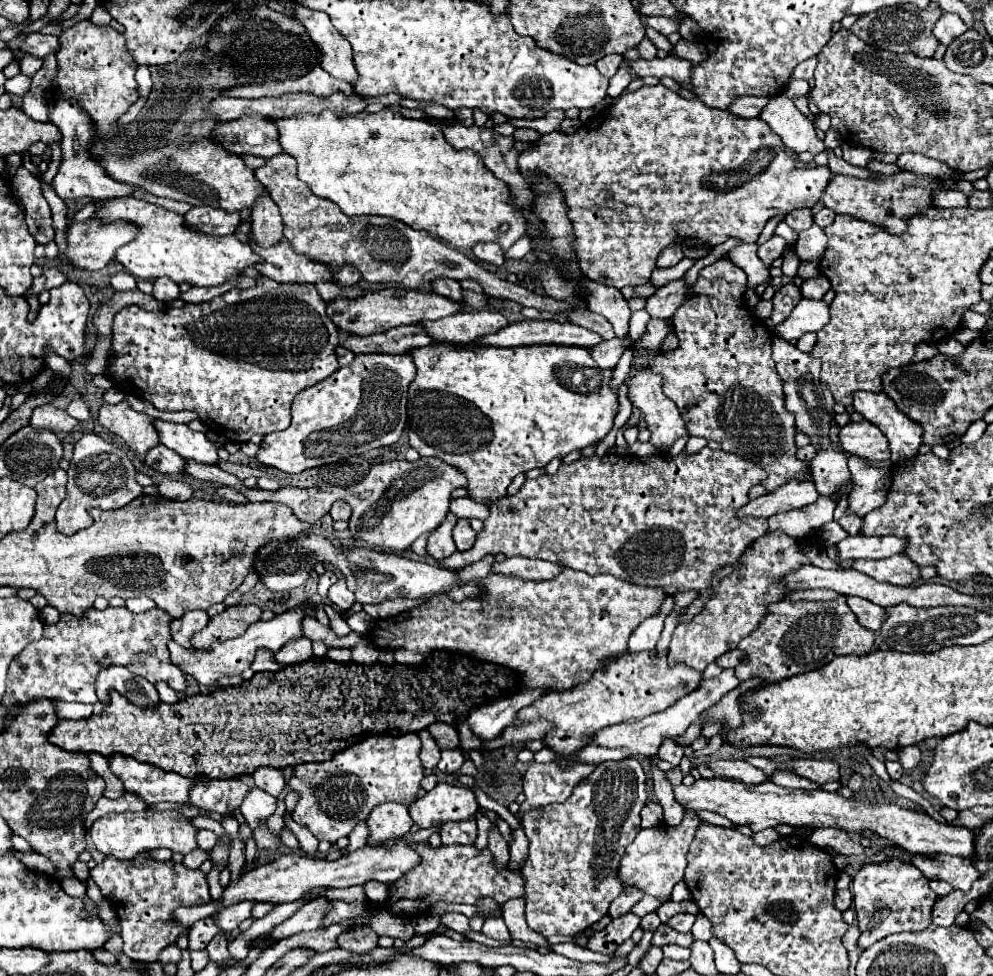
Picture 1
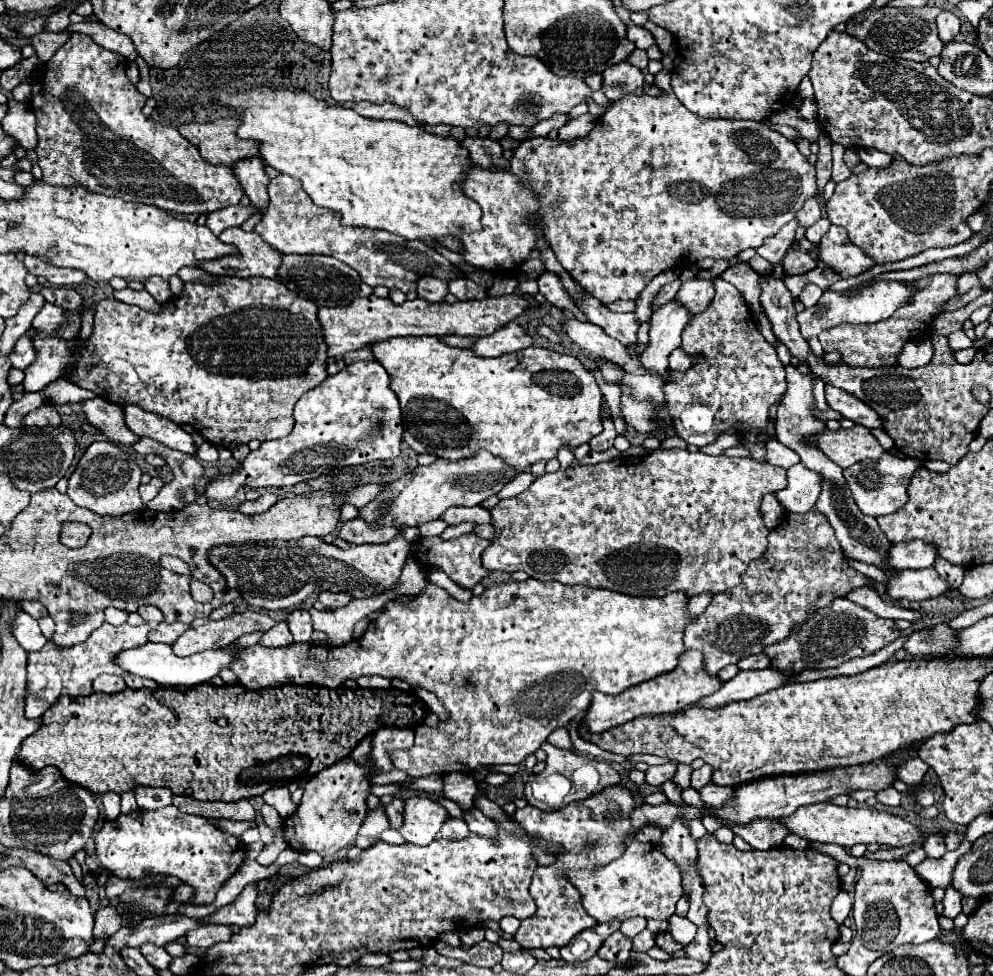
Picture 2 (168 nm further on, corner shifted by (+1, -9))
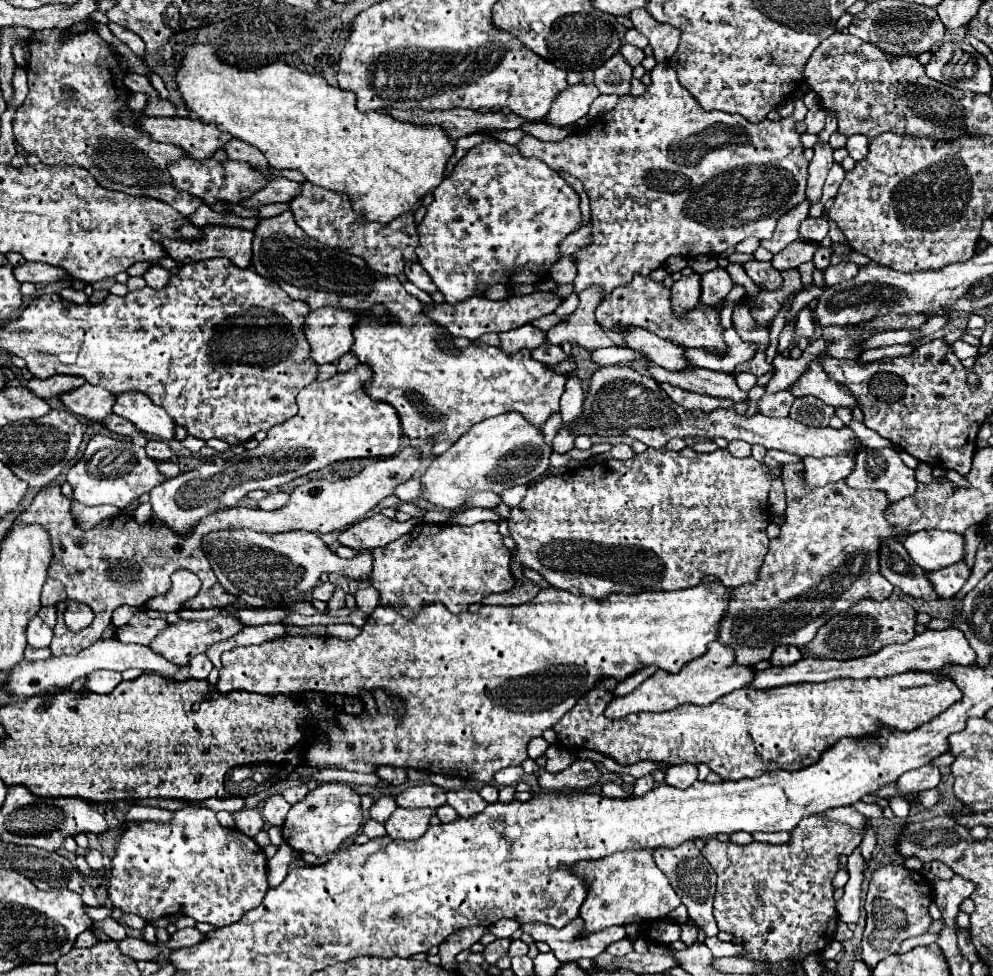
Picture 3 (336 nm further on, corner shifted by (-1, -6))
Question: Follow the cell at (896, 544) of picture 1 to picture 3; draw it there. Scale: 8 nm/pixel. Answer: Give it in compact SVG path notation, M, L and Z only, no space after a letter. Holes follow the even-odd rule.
M918 531L906 537L906 551L924 571L934 571L962 559L964 537L952 531Z

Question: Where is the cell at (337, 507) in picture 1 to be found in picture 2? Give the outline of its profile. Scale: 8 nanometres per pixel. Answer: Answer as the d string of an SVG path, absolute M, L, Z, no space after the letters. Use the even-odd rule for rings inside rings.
M356 518L356 520L350 520L350 522L342 524L342 528L338 532L338 538L346 540L350 544L370 544L370 542L386 544L392 538L396 538L396 534L398 534L396 528L374 528L366 520Z

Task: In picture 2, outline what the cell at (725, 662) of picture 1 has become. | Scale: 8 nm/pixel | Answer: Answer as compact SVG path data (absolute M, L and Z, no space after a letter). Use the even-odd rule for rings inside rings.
M754 654L738 662L740 670L764 670L772 664L772 658L768 654Z

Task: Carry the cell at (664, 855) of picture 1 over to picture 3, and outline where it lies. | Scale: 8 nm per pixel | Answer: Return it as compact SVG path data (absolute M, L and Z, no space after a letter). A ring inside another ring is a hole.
M626 849L600 861L578 861L572 867L576 877L588 885L588 897L580 907L580 917L584 919L584 929L592 933L612 925L664 919L682 903L668 877L664 877L660 867L652 861L650 849Z

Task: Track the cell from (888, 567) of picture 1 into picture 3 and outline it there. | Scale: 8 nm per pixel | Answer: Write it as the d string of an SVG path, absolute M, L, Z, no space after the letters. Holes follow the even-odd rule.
M958 561L956 565L948 565L944 569L936 569L928 573L928 581L932 581L932 589L940 599L952 599L962 589L968 575L970 569L966 567L966 563Z

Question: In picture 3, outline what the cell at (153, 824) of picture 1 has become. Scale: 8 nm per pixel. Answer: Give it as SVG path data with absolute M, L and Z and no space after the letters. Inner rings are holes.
M186 807L174 811L170 823L128 821L116 841L116 855L110 867L110 901L124 913L136 913L146 921L182 911L196 921L226 927L238 921L248 909L258 907L266 891L266 857L262 849L252 837L246 837L238 829L222 827L212 809Z

